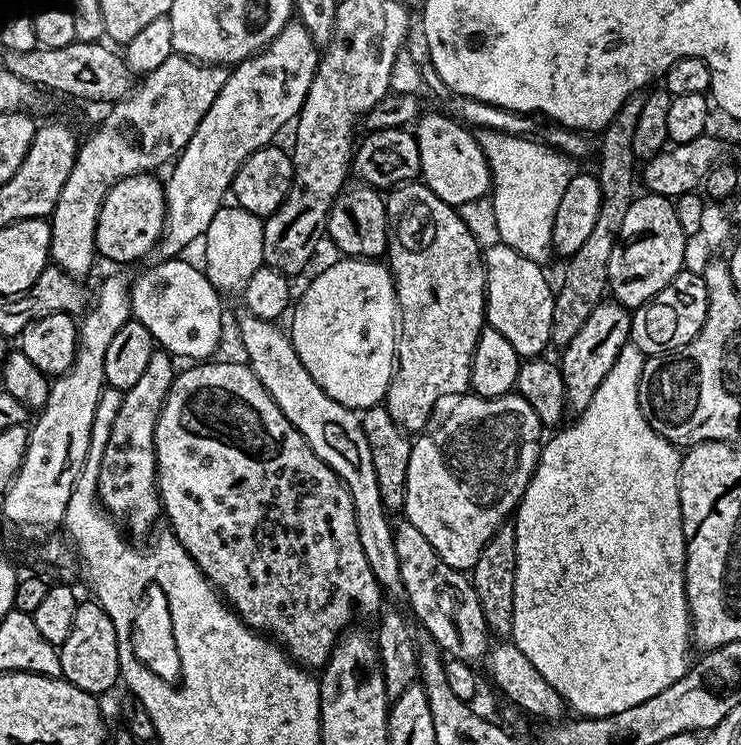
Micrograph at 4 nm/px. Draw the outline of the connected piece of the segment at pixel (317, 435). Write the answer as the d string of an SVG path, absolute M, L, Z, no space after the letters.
M241 315L240 340L244 343L246 363L252 373L259 378L262 386L274 398L278 410L286 414L288 421L306 438L306 442L338 474L338 478L346 486L350 498L354 502L354 514L358 522L358 542L362 542L362 550L366 553L366 562L370 562L370 570L374 570L374 578L381 589L394 599L405 599L402 586L402 570L398 562L398 550L394 550L393 521L382 502L382 494L378 494L378 477L374 474L374 462L370 459L370 442L366 442L366 434L360 425L360 416L353 409L342 406L310 378L306 366L302 366L302 358L294 350L289 333L279 327L279 323L263 320L257 316Z

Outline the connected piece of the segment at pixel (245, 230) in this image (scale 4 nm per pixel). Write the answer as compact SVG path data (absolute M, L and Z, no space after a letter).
M222 206L214 218L210 218L210 226L206 226L202 237L204 244L204 264L202 271L208 280L221 294L227 292L243 293L246 282L254 270L265 267L262 254L262 234L264 233L264 220L259 216L250 214L242 207Z

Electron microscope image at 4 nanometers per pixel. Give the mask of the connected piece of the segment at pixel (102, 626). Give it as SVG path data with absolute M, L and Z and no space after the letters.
M77 603L74 614L74 626L70 629L70 638L59 645L60 676L69 680L78 690L93 694L108 692L120 680L120 655L118 638L110 614L98 603Z

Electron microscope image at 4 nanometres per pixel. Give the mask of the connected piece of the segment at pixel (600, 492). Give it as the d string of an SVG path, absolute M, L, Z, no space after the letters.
M629 342L624 345L610 370L610 374L606 374L606 378L602 378L602 386L598 386L598 390L594 390L594 398L590 398L590 406L586 406L586 410L575 417L576 424L570 425L569 428L561 427L559 429L561 432L549 444L547 441L541 447L540 461L536 464L532 481L528 483L528 489L524 491L524 496L520 499L520 506L514 513L517 538L517 573L514 579L514 614L513 630L510 637L511 643L516 644L518 650L522 650L522 654L526 654L526 658L530 658L534 670L538 670L538 674L542 674L542 678L546 678L546 682L550 682L550 686L554 686L554 690L558 690L558 694L562 694L565 705L571 711L572 708L576 711L573 713L584 718L609 716L610 714L618 714L622 710L630 710L630 706L638 706L638 702L646 702L646 698L654 698L654 694L662 694L662 690L666 690L666 686L678 682L678 678L682 678L690 667L690 659L688 660L690 621L688 618L688 599L684 589L684 531L682 530L682 518L680 517L680 462L682 456L675 444L671 444L669 440L662 438L648 425L642 410L638 406L638 378L642 378L642 366L645 359L644 352L638 350L635 344Z

